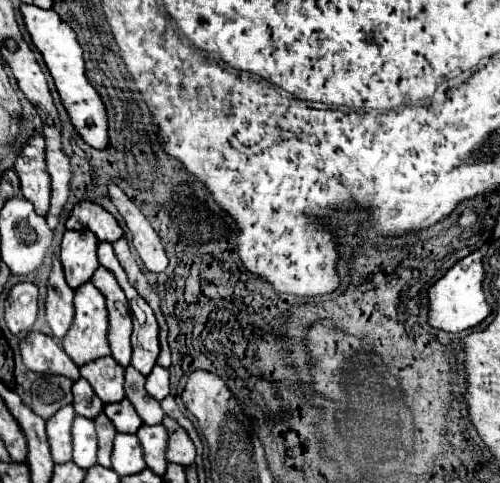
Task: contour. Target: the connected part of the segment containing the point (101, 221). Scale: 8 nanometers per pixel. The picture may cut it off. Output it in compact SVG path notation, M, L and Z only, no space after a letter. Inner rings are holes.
M93 202L77 204L65 226L67 230L91 230L101 242L117 242L117 238L123 238L117 220Z

